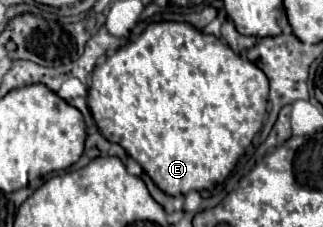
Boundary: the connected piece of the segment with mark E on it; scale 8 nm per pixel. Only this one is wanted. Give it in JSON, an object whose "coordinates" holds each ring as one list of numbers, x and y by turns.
{"coordinates":[[152,22,140,34,138,40,118,48,110,58,106,58,102,64,94,68,92,82,88,88,88,106,104,138,120,144,136,162,140,162,140,166,156,182,156,186,170,196,185,195,190,190,208,190,208,188,214,188,214,184,224,182,224,178,232,172,234,164,238,162,238,154,244,152,244,148,252,142,256,132,262,128,266,118,266,102,268,102,266,74,258,66,254,66,254,62,250,62,248,58,242,58,236,52,232,52,232,48,220,42,220,38,216,38,214,34,202,34,198,28,190,26,188,22]]}

